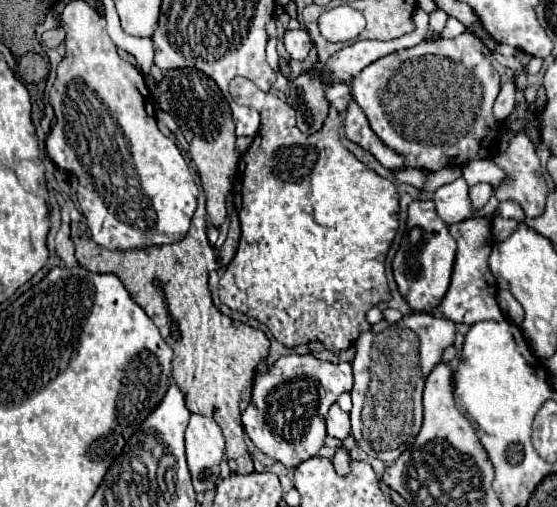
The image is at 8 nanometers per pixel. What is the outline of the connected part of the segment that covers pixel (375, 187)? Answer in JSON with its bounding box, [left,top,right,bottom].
[220,77,398,351]

